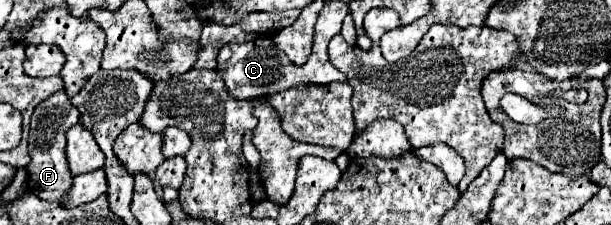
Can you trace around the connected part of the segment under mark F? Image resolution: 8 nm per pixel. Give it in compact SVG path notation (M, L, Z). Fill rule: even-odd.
M61 89L59 93L53 93L47 97L47 101L39 103L31 117L31 129L29 129L29 155L31 163L27 165L27 187L33 191L39 199L45 201L57 201L63 203L67 189L71 187L73 175L69 171L67 159L65 159L65 133L69 127L79 123L79 111L71 105L69 97Z

